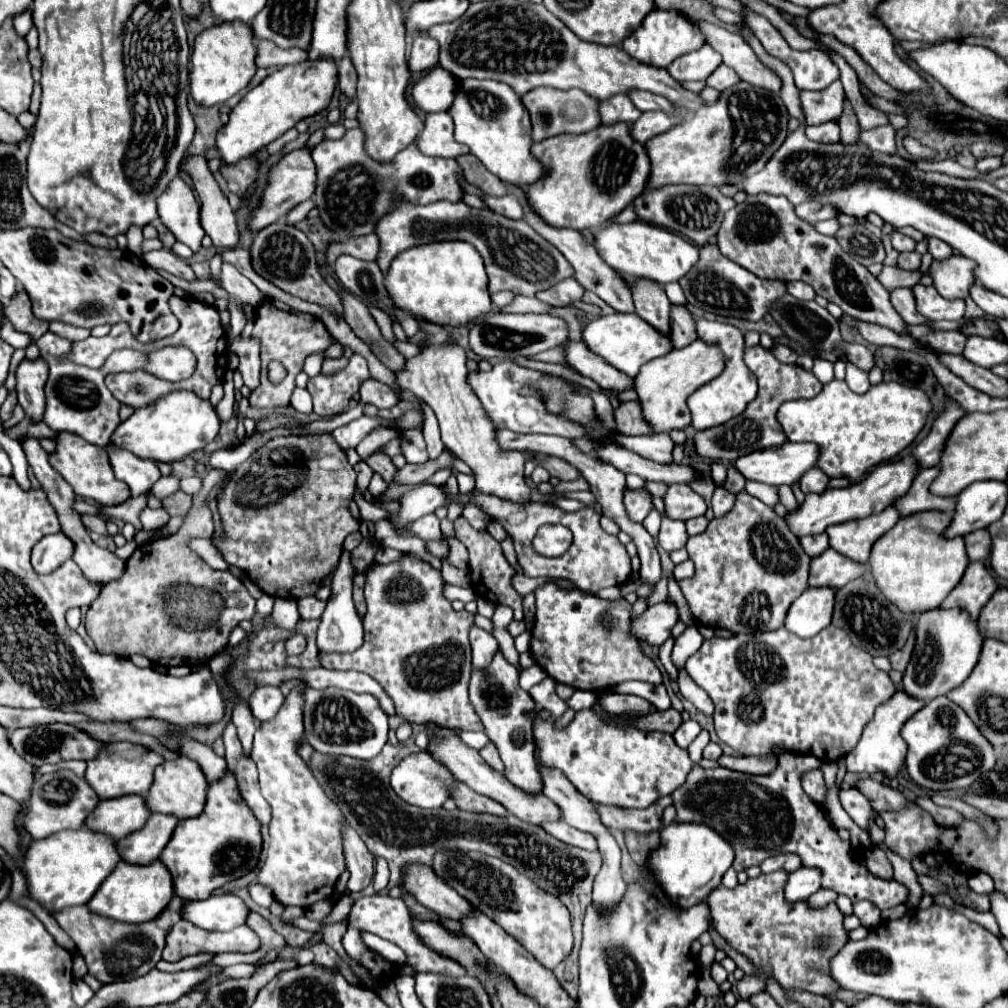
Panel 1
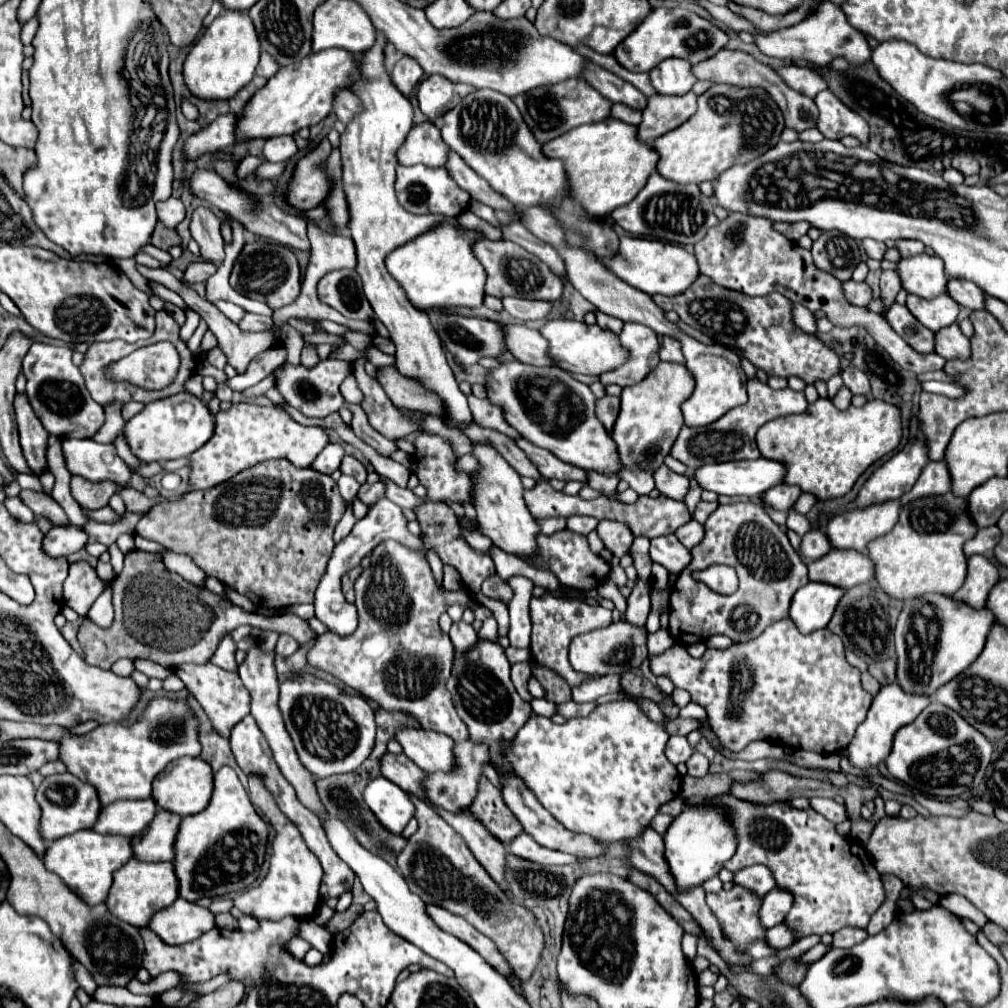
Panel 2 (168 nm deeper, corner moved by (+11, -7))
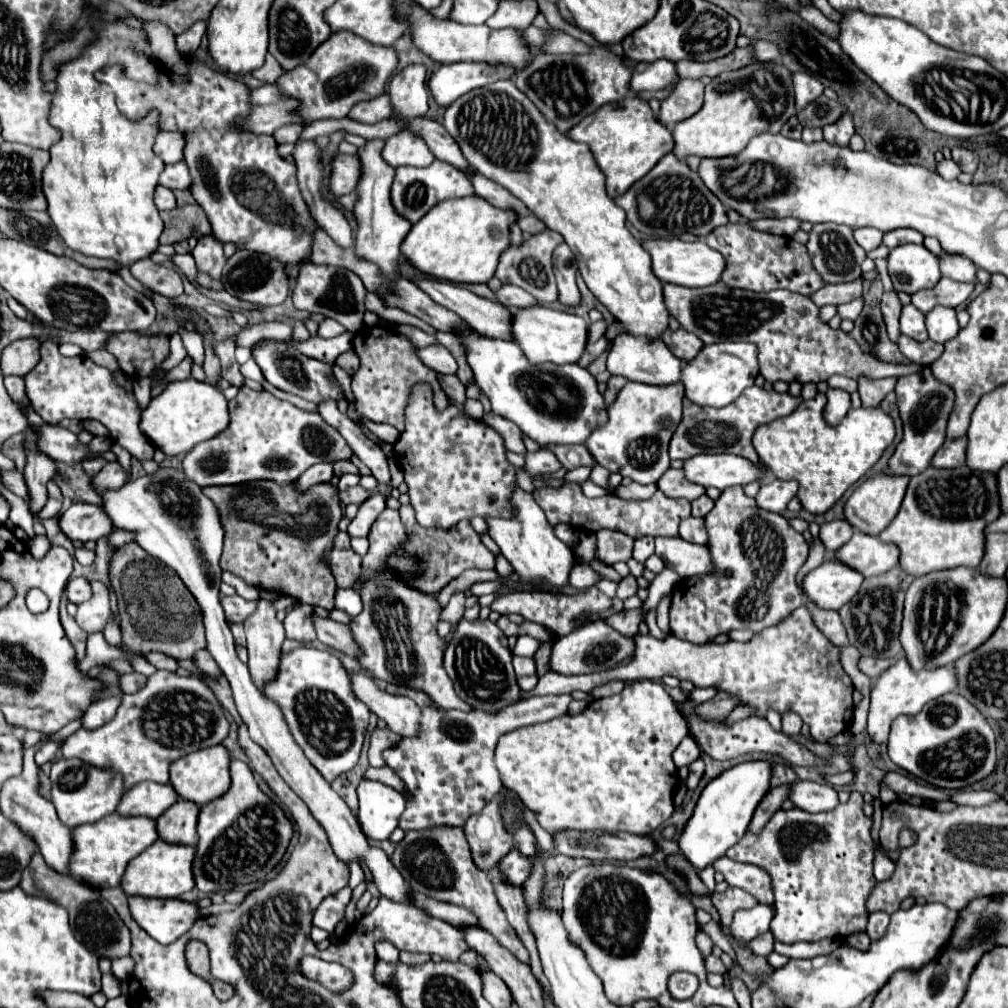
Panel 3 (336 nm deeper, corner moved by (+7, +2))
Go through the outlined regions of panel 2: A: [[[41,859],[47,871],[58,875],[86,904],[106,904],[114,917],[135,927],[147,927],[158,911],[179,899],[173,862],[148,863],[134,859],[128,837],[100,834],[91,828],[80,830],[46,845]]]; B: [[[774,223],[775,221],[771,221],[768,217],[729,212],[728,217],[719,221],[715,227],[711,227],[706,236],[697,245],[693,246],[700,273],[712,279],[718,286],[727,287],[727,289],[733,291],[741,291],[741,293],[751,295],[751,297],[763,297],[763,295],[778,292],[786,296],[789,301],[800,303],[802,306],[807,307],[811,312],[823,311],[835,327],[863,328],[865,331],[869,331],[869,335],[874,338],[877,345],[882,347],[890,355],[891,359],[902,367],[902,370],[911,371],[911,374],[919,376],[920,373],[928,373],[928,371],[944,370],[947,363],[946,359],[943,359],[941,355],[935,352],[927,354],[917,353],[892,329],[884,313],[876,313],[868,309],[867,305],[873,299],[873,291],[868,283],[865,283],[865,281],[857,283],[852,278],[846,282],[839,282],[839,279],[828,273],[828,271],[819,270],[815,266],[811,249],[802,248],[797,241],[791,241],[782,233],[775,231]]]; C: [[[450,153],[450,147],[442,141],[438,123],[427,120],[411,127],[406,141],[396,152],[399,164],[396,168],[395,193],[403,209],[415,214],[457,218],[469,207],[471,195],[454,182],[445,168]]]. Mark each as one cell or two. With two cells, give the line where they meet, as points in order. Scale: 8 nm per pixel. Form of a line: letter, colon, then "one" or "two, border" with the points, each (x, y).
A: two, border (132, 858), (112, 875), (112, 882), (106, 893), (105, 903)
B: two, border (843, 282), (842, 292), (846, 299), (855, 305), (866, 306)
C: two, border (399, 164), (412, 165), (421, 163), (428, 166), (444, 166)

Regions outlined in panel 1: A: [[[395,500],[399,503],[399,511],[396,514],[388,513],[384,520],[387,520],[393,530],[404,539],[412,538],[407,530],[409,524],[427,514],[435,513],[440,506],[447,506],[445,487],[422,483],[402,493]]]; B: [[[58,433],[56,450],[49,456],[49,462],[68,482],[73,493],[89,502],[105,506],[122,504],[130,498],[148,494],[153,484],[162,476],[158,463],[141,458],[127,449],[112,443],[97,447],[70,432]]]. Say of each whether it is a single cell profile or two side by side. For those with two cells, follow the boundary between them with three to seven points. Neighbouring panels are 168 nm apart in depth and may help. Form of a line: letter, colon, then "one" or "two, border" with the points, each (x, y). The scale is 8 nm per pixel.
A: one
B: two, border (104, 447), (112, 473), (128, 487), (130, 497)

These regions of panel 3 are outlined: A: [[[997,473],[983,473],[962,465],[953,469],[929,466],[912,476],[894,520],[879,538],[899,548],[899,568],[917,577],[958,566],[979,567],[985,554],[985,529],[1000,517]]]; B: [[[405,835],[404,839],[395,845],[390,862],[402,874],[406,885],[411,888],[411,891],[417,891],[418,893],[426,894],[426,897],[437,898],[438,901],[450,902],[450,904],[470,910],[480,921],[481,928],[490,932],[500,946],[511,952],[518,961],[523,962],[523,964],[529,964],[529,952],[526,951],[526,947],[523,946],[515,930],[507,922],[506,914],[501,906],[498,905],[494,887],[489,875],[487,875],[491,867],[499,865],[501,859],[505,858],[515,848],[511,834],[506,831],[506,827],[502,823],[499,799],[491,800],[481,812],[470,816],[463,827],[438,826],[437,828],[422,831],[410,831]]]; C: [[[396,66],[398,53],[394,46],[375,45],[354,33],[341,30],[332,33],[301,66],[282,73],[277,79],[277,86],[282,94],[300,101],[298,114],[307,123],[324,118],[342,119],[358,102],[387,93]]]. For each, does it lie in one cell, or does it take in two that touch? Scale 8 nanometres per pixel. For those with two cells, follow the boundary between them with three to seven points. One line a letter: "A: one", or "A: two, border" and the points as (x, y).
A: one
B: two, border (463, 827), (463, 834), (469, 847), (471, 858), (486, 873)
C: one

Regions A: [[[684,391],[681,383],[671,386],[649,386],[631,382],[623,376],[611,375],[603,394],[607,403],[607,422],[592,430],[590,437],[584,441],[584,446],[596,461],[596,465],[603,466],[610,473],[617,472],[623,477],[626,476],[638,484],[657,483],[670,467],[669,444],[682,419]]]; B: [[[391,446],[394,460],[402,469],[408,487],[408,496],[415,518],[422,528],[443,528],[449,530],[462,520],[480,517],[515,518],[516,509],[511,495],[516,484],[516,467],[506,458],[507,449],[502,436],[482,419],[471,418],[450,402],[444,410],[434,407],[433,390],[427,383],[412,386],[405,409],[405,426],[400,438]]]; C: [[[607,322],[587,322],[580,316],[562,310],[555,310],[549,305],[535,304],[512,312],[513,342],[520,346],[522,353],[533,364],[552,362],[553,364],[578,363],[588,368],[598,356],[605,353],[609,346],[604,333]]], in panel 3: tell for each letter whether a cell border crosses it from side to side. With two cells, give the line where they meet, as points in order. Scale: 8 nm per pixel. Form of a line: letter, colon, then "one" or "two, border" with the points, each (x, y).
A: two, border (628, 380), (616, 393), (607, 405)
B: one
C: two, border (586, 321), (586, 341), (584, 351), (578, 362)

